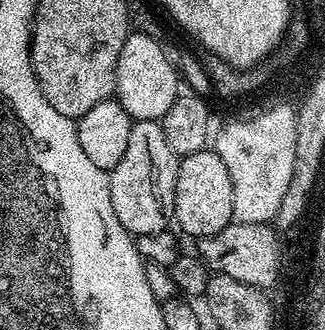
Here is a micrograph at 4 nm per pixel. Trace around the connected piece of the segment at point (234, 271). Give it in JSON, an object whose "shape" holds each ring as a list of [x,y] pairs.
{"shape":[[[229,223],[220,233],[212,233],[206,239],[198,239],[197,254],[215,275],[236,277],[253,287],[270,289],[278,279],[278,270],[284,267],[284,259],[278,256],[278,235],[273,226],[265,223]]]}

